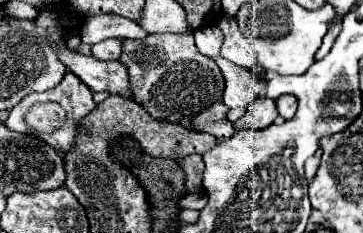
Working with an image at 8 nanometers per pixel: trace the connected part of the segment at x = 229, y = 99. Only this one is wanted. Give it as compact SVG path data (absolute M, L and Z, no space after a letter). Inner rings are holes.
M221 55L215 59L219 69L223 71L225 77L225 93L223 93L223 103L227 107L249 107L249 103L255 101L257 95L265 91L265 85L261 79L253 79L253 73L245 67L239 67L231 63L229 59L223 59Z

